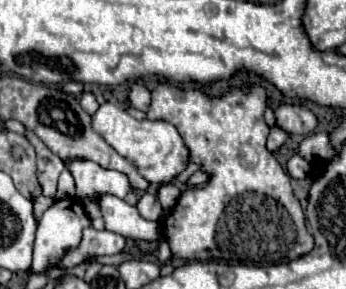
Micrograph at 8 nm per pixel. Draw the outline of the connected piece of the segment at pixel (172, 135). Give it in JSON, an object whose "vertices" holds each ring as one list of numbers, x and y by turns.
{"vertices":[[104,102,104,104,98,108,98,112,92,116,92,120,94,120,94,130,96,130,120,156,124,156,126,160,132,160,132,162,138,166,140,174,142,174,148,182,172,184,172,182,186,170,186,166,188,166,188,162,190,162,190,150,186,148,186,142,182,140,182,136,178,134,178,130,176,130,170,122,166,122,166,120,142,120,142,122,138,122,136,118,128,116,128,112,126,112,124,108,116,106,116,104,112,104,112,102]]}

